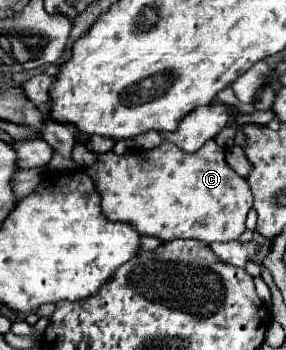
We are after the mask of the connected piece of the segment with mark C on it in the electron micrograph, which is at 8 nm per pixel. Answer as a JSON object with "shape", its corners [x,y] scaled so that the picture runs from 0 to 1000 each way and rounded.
{"shape":[[[727,400],[699,429],[657,440],[601,406],[566,406],[552,423],[510,434],[343,446],[343,463],[308,480],[336,537],[357,554],[357,606],[385,629],[455,634],[503,674],[552,674],[566,691],[608,680],[692,680],[706,691],[804,691],[832,686],[860,657],[860,611],[888,583],[881,543],[853,503],[832,503],[790,463],[790,434],[748,400]]]}

